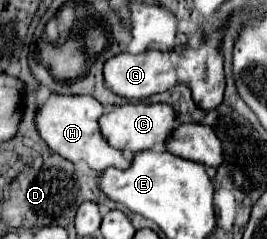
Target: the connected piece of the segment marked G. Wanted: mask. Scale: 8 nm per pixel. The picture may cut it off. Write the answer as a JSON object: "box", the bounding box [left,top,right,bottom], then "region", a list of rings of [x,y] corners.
{"box":[104,30,226,110],"region":[[[216,30],[208,34],[206,38],[202,38],[198,48],[184,44],[182,50],[168,50],[168,52],[160,52],[160,50],[146,50],[142,54],[122,52],[106,62],[104,80],[112,88],[114,94],[128,98],[128,100],[148,98],[152,94],[166,92],[174,84],[186,84],[196,104],[202,110],[212,110],[214,106],[220,106],[224,88],[226,88],[224,56],[220,52],[222,36],[224,36],[224,30]]]}

